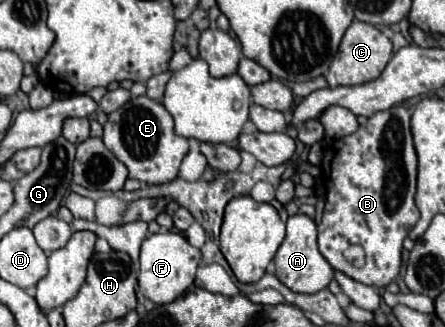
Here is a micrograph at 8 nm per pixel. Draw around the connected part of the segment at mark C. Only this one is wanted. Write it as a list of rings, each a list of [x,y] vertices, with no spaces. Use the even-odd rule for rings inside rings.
[[[353,20],[341,40],[337,56],[331,62],[327,84],[331,88],[337,88],[337,86],[353,86],[353,84],[365,84],[369,80],[375,80],[383,72],[391,56],[393,56],[393,46],[391,46],[391,40],[383,32],[379,32],[371,24]]]

